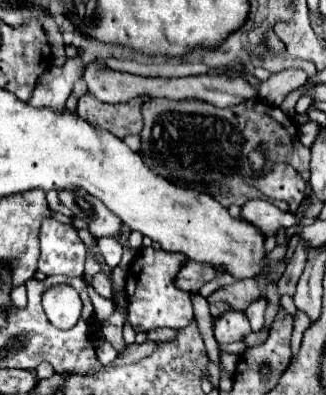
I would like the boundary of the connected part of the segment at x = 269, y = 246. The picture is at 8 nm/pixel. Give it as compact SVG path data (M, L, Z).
M253 199L253 201L247 201L243 205L243 211L241 211L243 219L257 225L263 235L267 237L265 241L265 249L267 253L275 249L275 235L281 231L281 229L287 229L287 227L293 227L297 217L293 213L283 213L279 211L273 203L269 201L263 201L263 199Z

